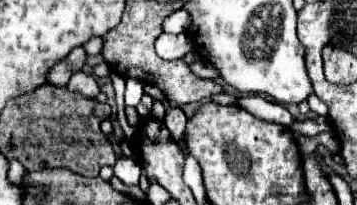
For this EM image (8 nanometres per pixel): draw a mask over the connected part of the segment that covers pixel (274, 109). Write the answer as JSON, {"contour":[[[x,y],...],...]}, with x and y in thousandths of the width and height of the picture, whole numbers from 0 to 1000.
{"contour":[[[681,468],[664,488],[669,517],[681,517],[692,546],[703,546],[709,566],[731,576],[731,585],[748,585],[748,595],[776,595],[787,615],[815,615],[821,576],[815,556],[804,546],[798,517],[782,517],[776,498],[759,498],[759,488],[742,488],[737,468]]]}

